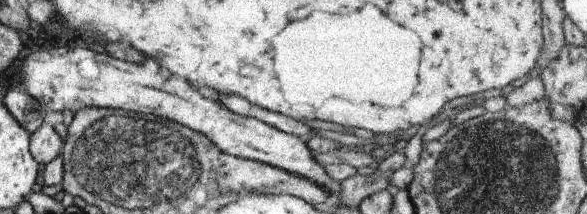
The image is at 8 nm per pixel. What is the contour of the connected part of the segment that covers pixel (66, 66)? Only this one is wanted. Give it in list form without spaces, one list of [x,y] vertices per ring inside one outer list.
[[[60,47],[52,50],[31,48],[28,56],[22,58],[19,63],[18,80],[20,80],[20,85],[22,84],[28,90],[28,94],[36,102],[44,104],[48,111],[62,112],[62,110],[70,110],[70,112],[75,113],[82,110],[82,108],[96,107],[160,116],[187,126],[194,132],[203,134],[224,154],[255,160],[275,166],[280,170],[286,170],[288,174],[306,178],[306,180],[322,186],[329,195],[333,193],[338,196],[338,192],[340,192],[340,183],[330,180],[330,176],[324,172],[324,167],[312,158],[312,152],[307,147],[306,142],[298,136],[280,132],[280,130],[256,120],[256,118],[234,114],[231,110],[227,110],[220,101],[214,102],[212,98],[202,96],[198,92],[198,88],[188,84],[184,78],[166,75],[165,71],[162,72],[159,66],[156,66],[154,62],[150,62],[150,60],[146,60],[144,64],[130,64],[130,62],[124,60],[114,60],[112,56],[106,56],[106,54],[94,52],[91,49]]]

